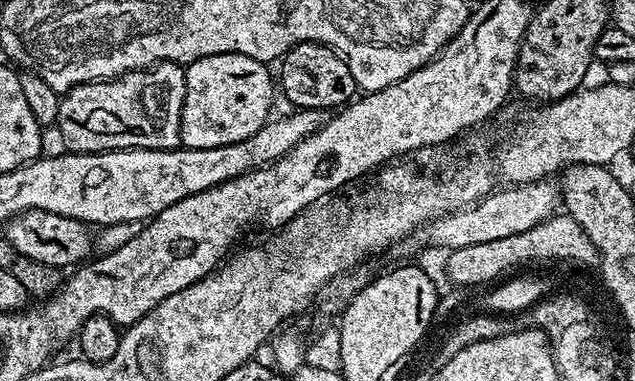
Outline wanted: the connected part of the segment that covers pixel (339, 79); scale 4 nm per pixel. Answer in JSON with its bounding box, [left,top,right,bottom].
[279,41,358,110]

